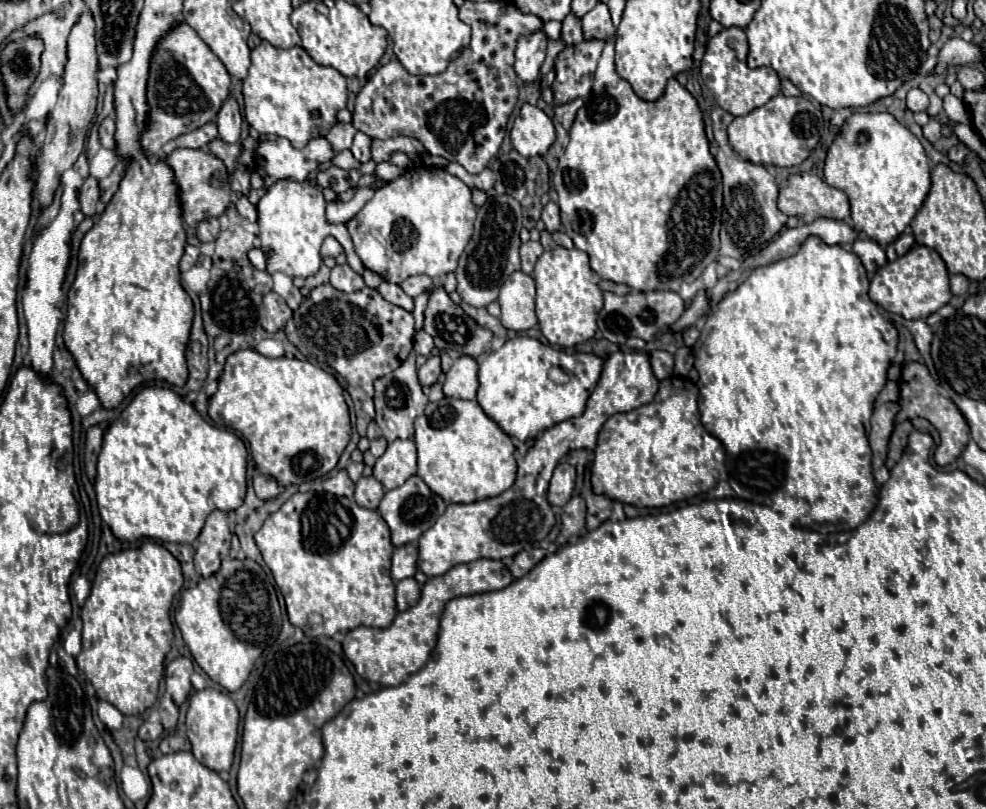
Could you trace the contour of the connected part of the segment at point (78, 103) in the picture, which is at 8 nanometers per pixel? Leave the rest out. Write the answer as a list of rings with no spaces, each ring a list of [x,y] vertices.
[[[82,12],[78,22],[74,24],[68,46],[66,46],[66,64],[62,74],[62,84],[58,92],[58,102],[54,112],[48,116],[48,128],[46,138],[42,144],[42,162],[38,166],[38,194],[40,194],[40,206],[46,208],[52,202],[52,196],[60,184],[60,176],[66,168],[72,168],[72,164],[78,160],[82,148],[88,124],[96,110],[96,98],[98,98],[98,54],[96,54],[96,24],[92,22],[92,14]]]

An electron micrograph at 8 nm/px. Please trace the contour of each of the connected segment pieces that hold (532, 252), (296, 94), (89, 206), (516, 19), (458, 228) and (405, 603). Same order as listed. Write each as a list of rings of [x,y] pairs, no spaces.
[[[528,240],[520,246],[520,258],[522,258],[522,272],[526,274],[532,274],[534,270],[534,264],[536,260],[540,258],[540,254],[544,252],[542,244],[540,242],[534,242],[534,240]]]
[[[262,42],[252,50],[252,66],[248,70],[248,78],[243,80],[242,88],[244,98],[244,116],[248,124],[266,136],[282,136],[292,142],[296,148],[304,148],[308,140],[326,136],[328,130],[336,124],[336,112],[346,108],[348,102],[348,90],[346,90],[346,78],[328,66],[316,64],[304,48],[276,48],[270,42]]]
[[[88,176],[80,186],[80,210],[84,212],[84,216],[94,216],[98,200],[100,200],[98,180],[94,176]]]
[[[464,2],[460,8],[460,20],[472,28],[472,40],[462,54],[450,62],[450,66],[436,76],[412,76],[398,60],[380,66],[368,84],[358,92],[354,102],[352,124],[356,130],[370,138],[412,136],[424,142],[424,148],[432,156],[442,156],[448,162],[462,164],[470,174],[478,174],[486,168],[488,160],[500,150],[506,134],[508,118],[518,100],[518,82],[514,70],[514,48],[522,34],[530,34],[542,28],[542,20],[534,14],[520,12],[512,2]]]
[[[420,166],[406,170],[400,178],[376,190],[372,200],[368,200],[364,208],[346,226],[352,236],[356,254],[360,256],[364,266],[380,274],[386,282],[400,284],[408,276],[416,274],[426,274],[430,278],[444,278],[448,272],[454,272],[460,254],[470,242],[474,220],[476,220],[476,208],[472,204],[470,188],[456,176],[444,172],[442,168]]]
[[[414,578],[396,582],[396,604],[398,604],[400,612],[414,606],[418,602],[418,598],[420,598],[420,586]]]

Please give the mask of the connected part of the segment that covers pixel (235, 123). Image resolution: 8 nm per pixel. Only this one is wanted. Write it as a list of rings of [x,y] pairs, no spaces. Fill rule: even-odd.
[[[228,98],[224,102],[224,106],[218,112],[216,118],[216,126],[218,126],[218,138],[226,144],[234,144],[240,138],[240,124],[242,124],[242,116],[238,110],[238,104],[234,98]]]

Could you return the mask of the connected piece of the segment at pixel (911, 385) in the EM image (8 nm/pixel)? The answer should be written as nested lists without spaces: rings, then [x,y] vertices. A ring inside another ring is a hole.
[[[902,362],[900,364],[900,396],[898,396],[898,404],[900,404],[900,412],[896,416],[896,422],[904,422],[904,420],[912,420],[916,416],[926,418],[940,434],[940,446],[934,452],[934,460],[938,466],[948,466],[952,464],[962,450],[966,448],[968,440],[970,440],[970,428],[962,416],[962,412],[956,408],[956,404],[944,396],[940,396],[936,382],[932,380],[928,368],[920,362]]]

